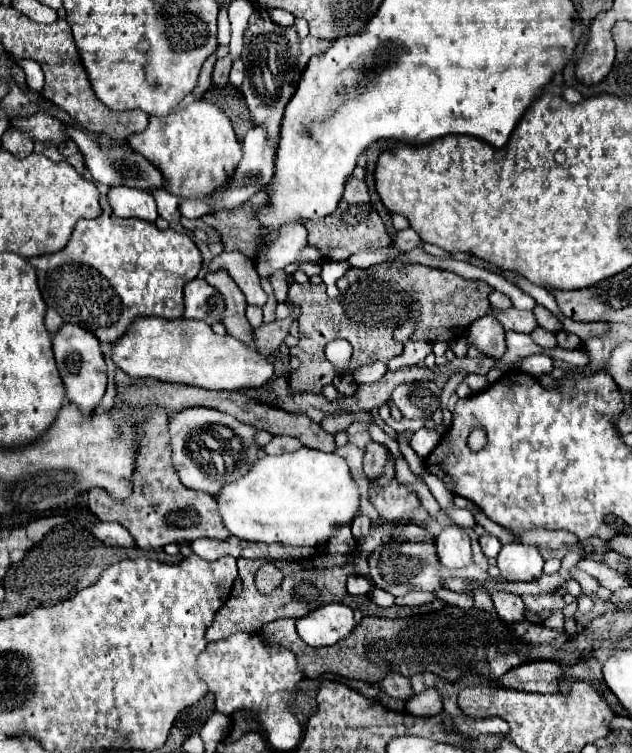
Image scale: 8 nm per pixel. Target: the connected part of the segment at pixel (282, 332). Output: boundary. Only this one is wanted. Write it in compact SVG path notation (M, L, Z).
M282 319L282 321L272 321L268 325L262 325L254 331L256 337L256 349L266 355L266 357L278 357L280 345L284 343L288 331L290 331L292 319Z

